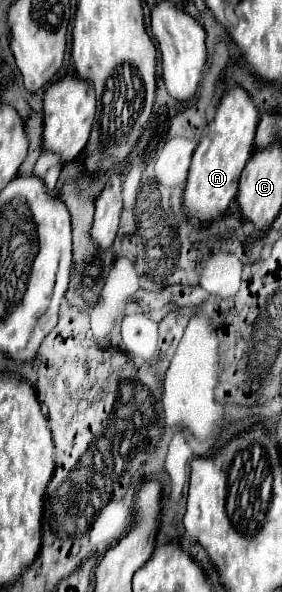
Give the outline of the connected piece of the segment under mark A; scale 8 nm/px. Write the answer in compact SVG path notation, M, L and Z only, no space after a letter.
M244 88L228 90L216 110L214 120L208 124L208 134L202 136L188 174L184 190L184 206L188 218L198 222L212 222L228 210L230 202L236 198L240 172L244 170L248 158L254 150L254 132L258 126L258 110Z

